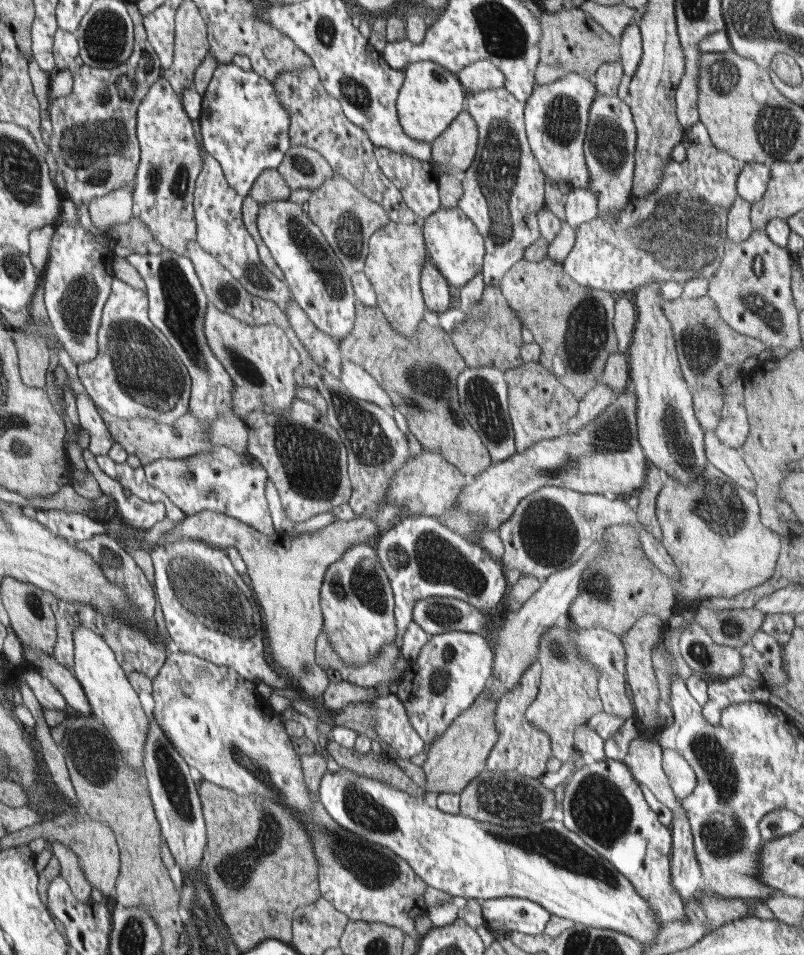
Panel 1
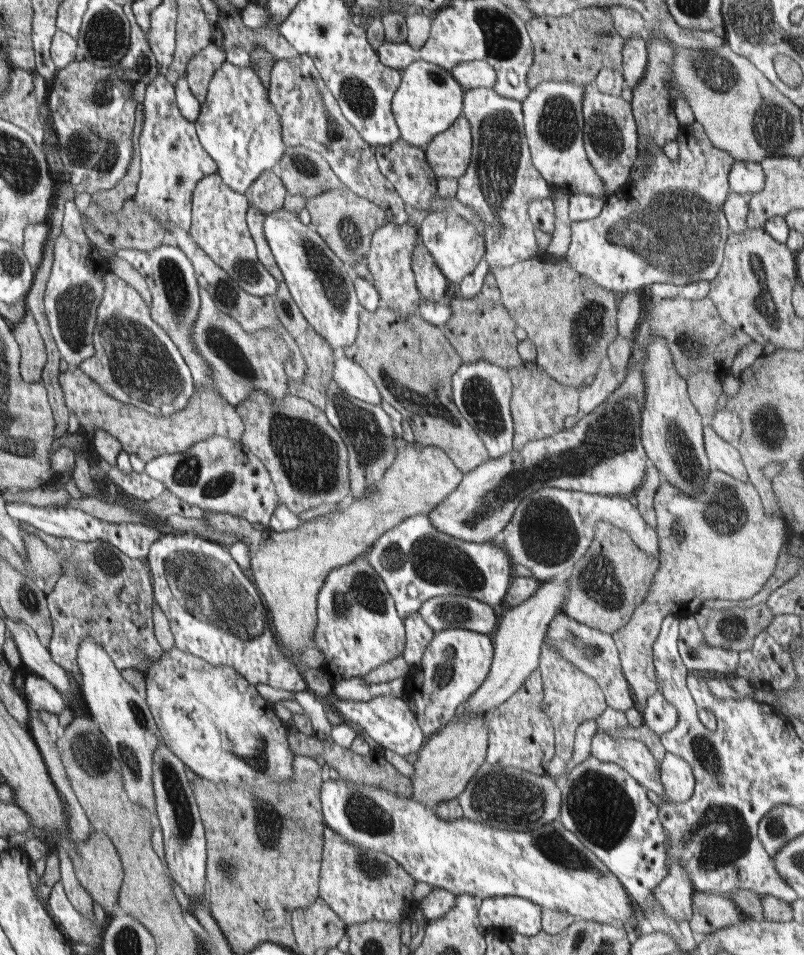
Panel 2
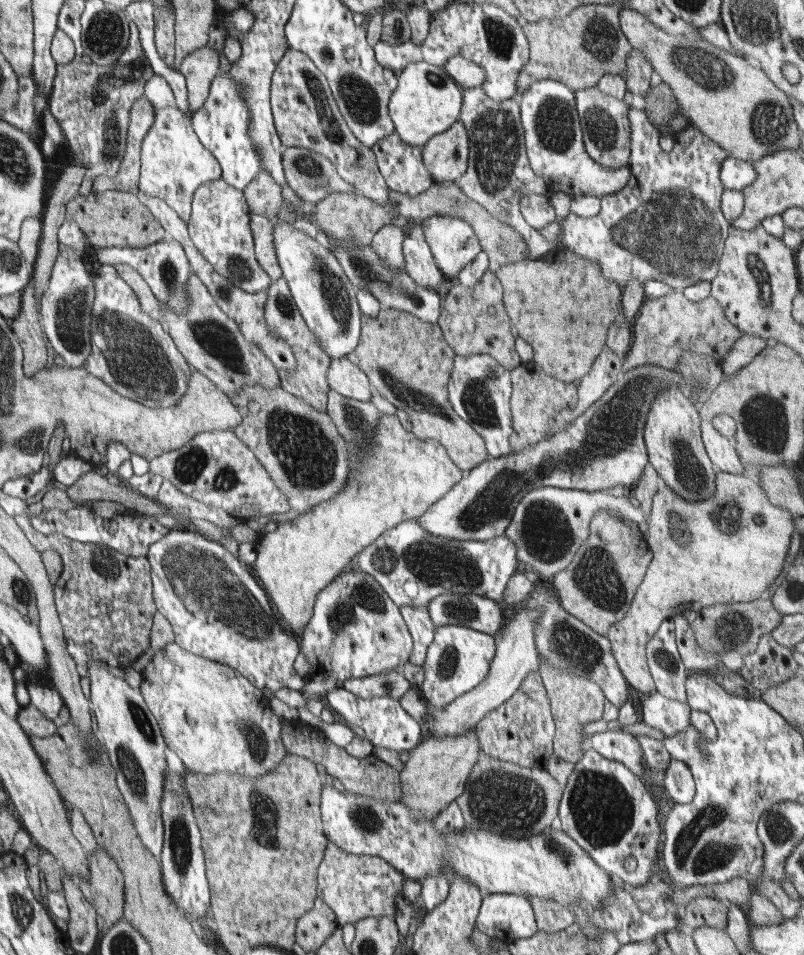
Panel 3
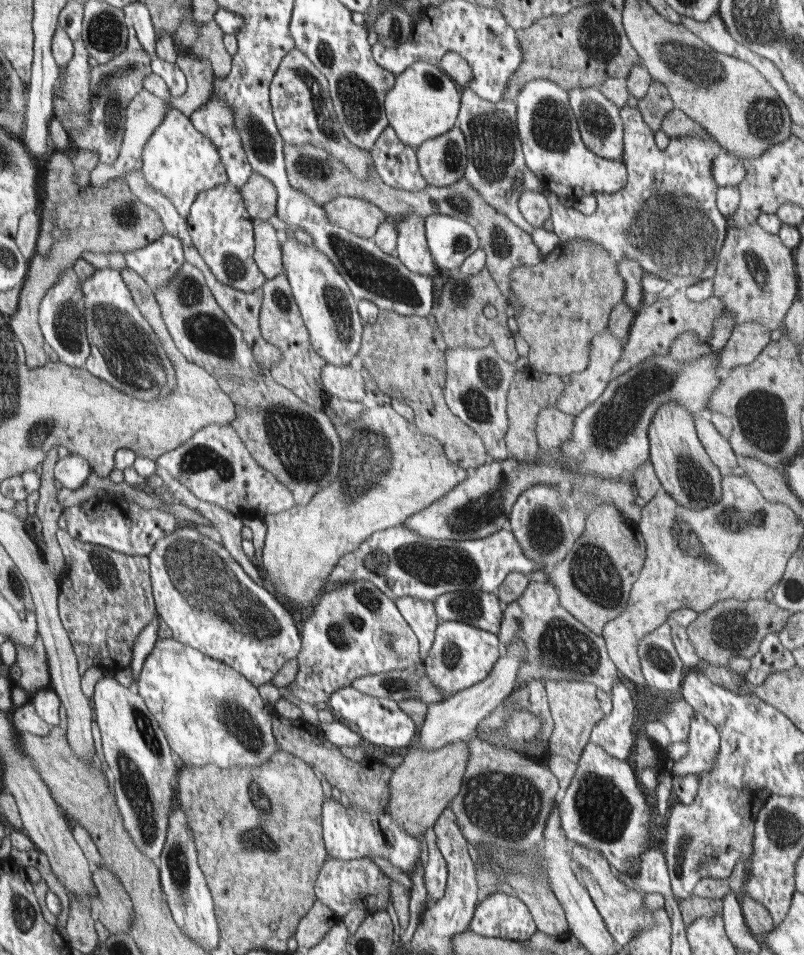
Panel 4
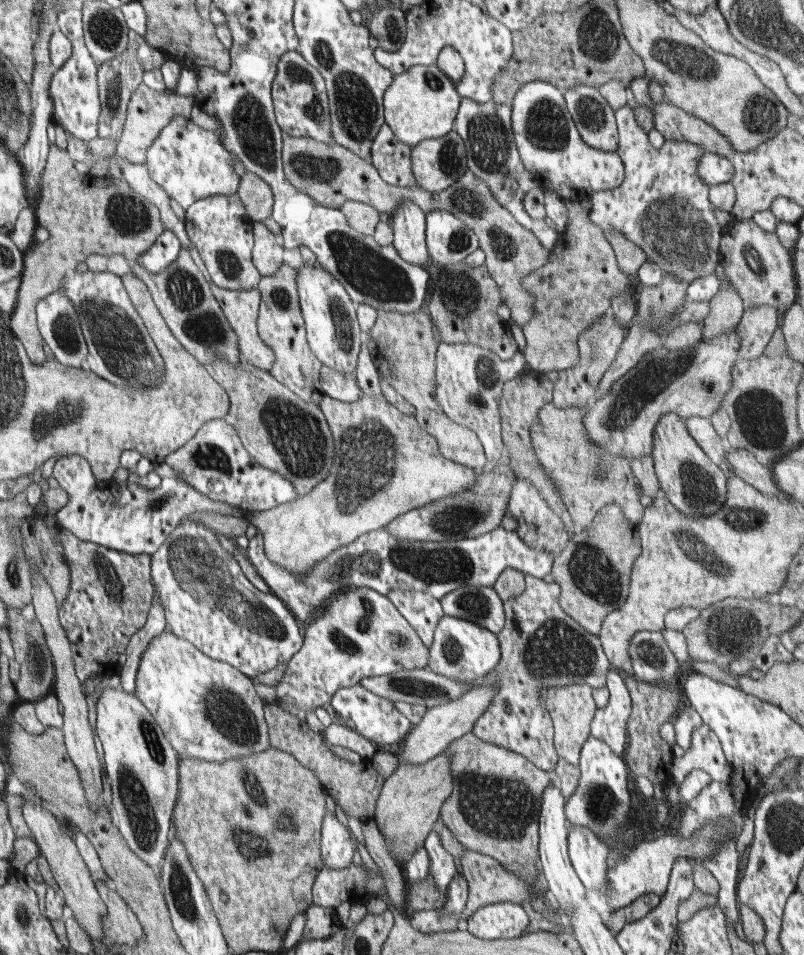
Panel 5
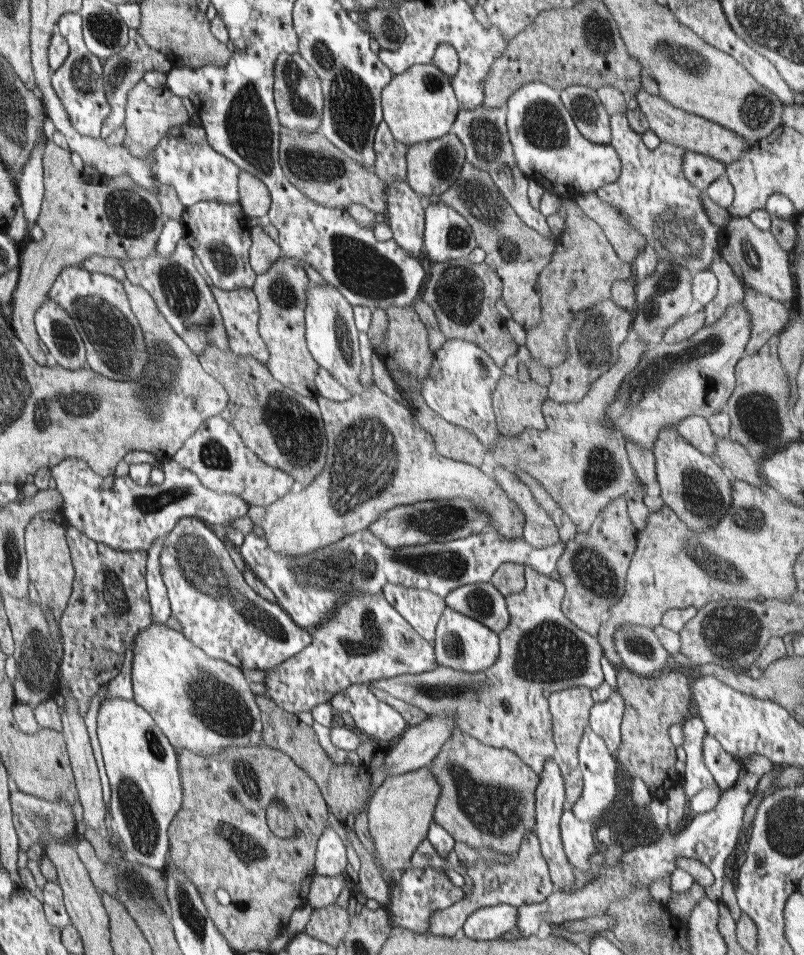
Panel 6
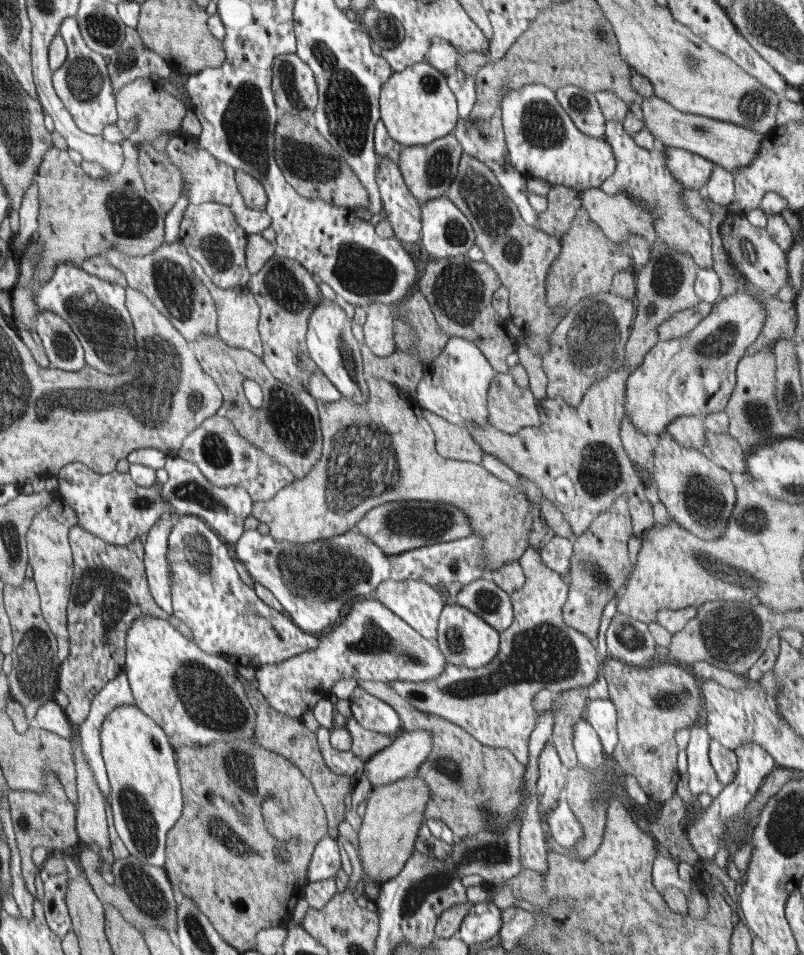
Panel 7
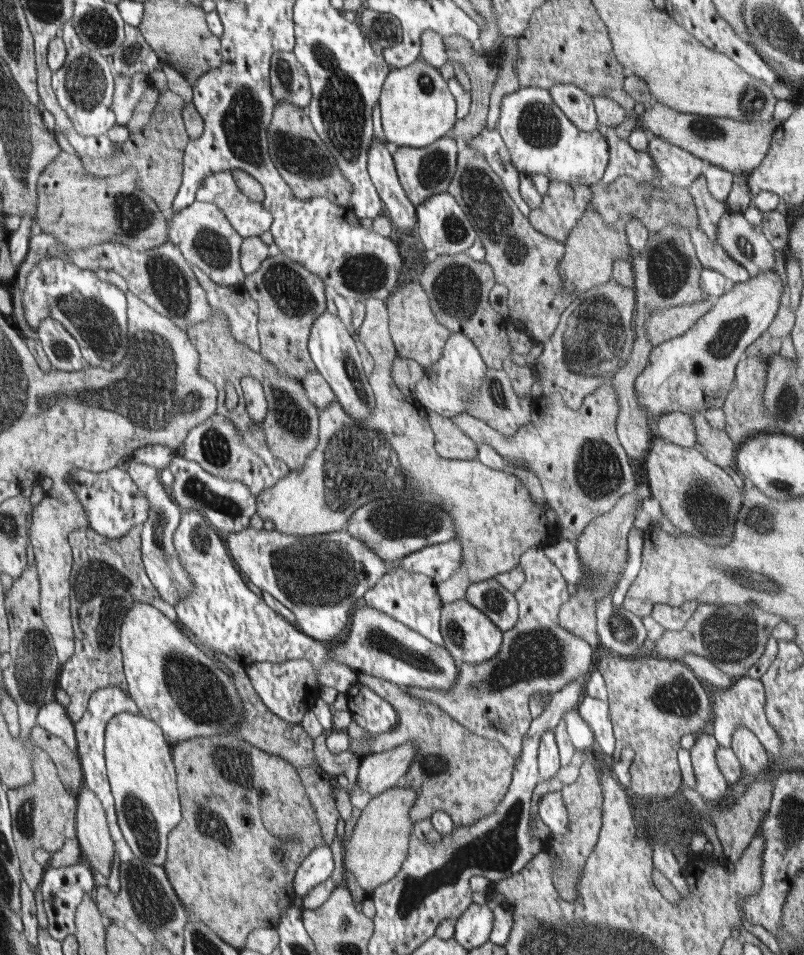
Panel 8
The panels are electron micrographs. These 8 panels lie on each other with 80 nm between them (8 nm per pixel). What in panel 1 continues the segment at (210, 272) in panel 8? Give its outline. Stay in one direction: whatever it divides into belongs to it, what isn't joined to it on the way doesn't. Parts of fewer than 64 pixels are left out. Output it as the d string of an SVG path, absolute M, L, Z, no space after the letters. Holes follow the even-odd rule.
M199 119L192 121L194 136L199 144L203 165L195 180L193 194L194 220L196 221L196 243L215 260L224 266L233 278L250 294L275 302L283 311L285 303L293 299L291 290L285 281L271 274L260 261L257 245L246 231L242 221L242 202L244 198L227 183L220 163L204 148L203 138L199 130Z

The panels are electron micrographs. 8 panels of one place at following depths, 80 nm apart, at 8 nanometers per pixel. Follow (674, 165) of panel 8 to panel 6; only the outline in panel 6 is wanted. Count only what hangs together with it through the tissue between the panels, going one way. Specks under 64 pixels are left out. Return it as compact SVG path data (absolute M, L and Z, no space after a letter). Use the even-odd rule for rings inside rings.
M687 150L684 155L683 169L687 180L704 191L712 182L725 176L727 165L710 155Z

